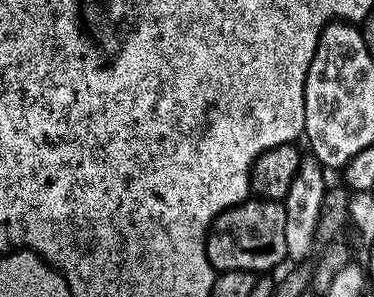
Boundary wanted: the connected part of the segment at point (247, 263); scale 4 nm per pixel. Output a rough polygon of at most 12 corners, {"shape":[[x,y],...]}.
{"shape":[[249,198],[212,222],[217,273],[285,263],[283,203]]}

